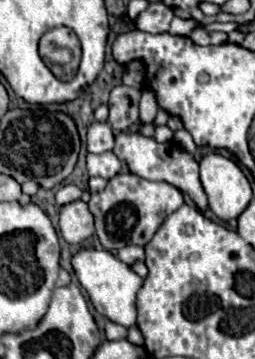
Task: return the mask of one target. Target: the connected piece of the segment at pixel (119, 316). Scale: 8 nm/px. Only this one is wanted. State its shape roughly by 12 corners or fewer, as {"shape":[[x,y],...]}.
{"shape":[[90,247],[72,267],[94,309],[136,323],[142,279],[110,251]]}

